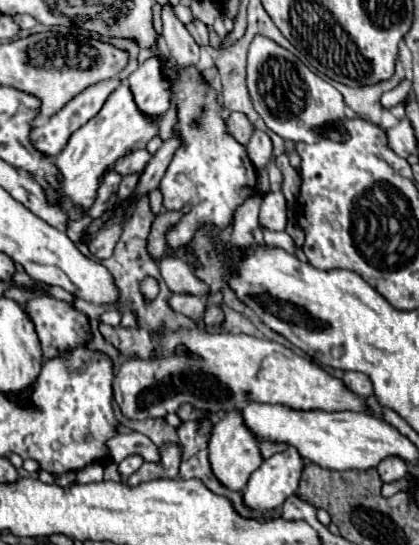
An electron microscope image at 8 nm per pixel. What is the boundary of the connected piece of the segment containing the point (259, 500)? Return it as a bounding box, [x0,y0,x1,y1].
[243,447,303,511]

